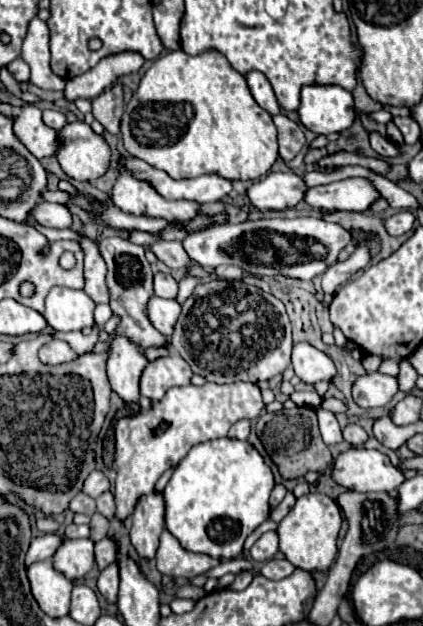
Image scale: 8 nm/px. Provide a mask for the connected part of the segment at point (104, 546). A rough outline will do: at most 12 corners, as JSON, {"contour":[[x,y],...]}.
{"contour":[[109,537],[95,543],[99,571],[117,555],[117,543]]}

